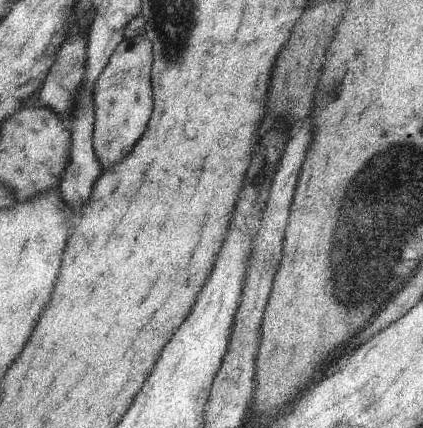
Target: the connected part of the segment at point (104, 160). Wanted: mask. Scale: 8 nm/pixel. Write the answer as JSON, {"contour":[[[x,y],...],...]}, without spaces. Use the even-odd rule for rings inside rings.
{"contour":[[[145,33],[137,37],[124,39],[119,47],[111,56],[110,64],[107,65],[102,76],[99,77],[95,85],[94,102],[95,102],[95,131],[94,131],[94,148],[95,155],[99,158],[99,163],[104,170],[113,169],[115,165],[121,163],[126,157],[134,151],[137,141],[145,135],[147,123],[153,113],[153,87],[152,85],[152,68],[154,61],[154,47]]]}

